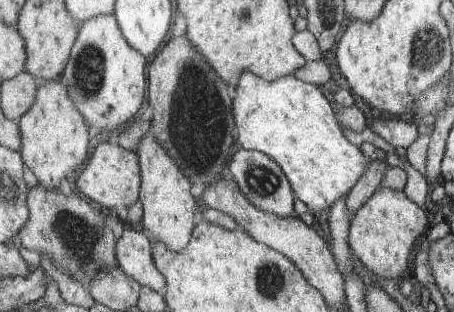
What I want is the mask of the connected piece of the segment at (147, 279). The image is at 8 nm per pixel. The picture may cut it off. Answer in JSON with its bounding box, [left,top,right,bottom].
[117,226,167,295]

